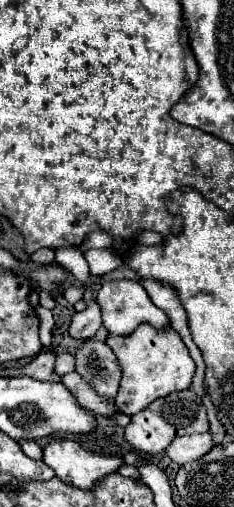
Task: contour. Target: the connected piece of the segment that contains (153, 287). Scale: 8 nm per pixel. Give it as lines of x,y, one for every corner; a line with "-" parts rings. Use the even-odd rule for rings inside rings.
145,278
141,280
143,288
147,290
147,294
151,296
151,300
167,312
167,316
171,318
171,326
175,328
175,332
181,336
181,340
185,342
185,346
189,348
189,354
191,358
195,360
197,364
197,372
195,372
195,378
193,378
193,390
203,396
203,372
205,372
205,362
203,362
203,356
201,356
201,350
197,348
197,344
193,342
191,338
191,332
189,332
189,324
187,324
187,314
185,314
185,308
181,306
181,300
179,300
179,294
175,288
169,288
167,284
159,282
159,280
153,280
153,278

